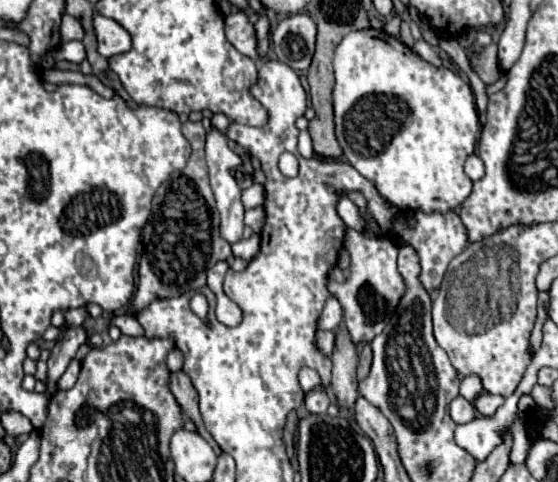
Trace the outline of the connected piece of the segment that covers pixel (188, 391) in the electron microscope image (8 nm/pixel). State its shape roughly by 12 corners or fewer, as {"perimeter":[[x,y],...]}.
{"perimeter":[[184,371],[170,375],[170,389],[202,437],[210,437],[198,411],[198,393]]}

